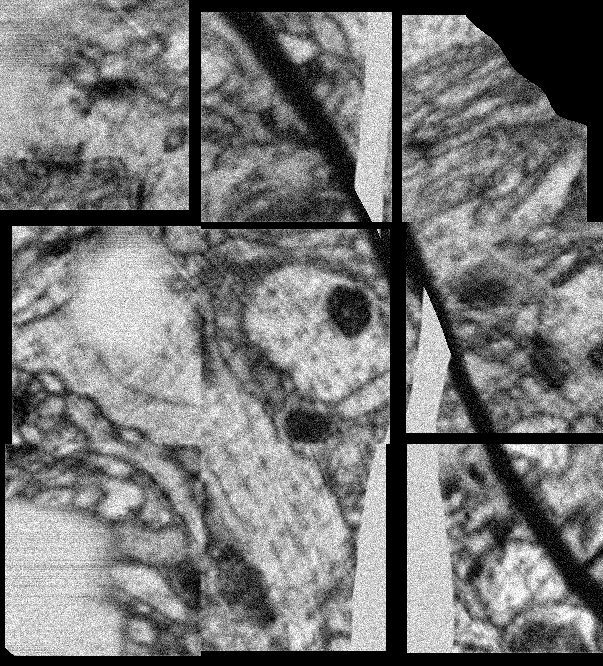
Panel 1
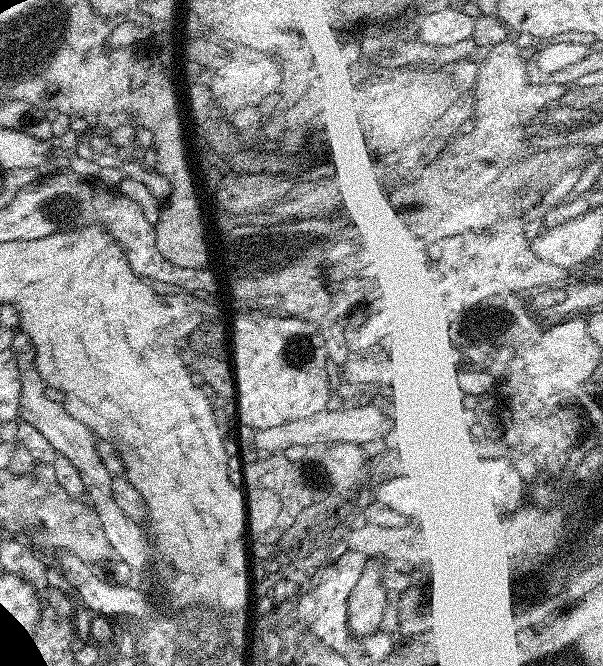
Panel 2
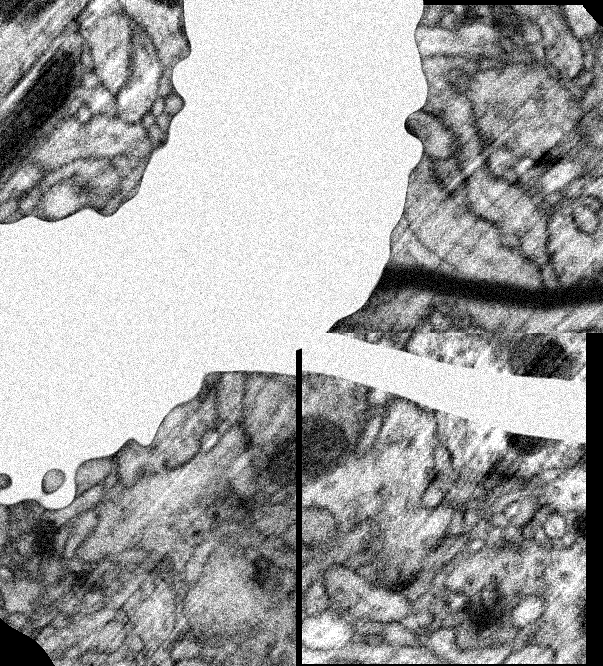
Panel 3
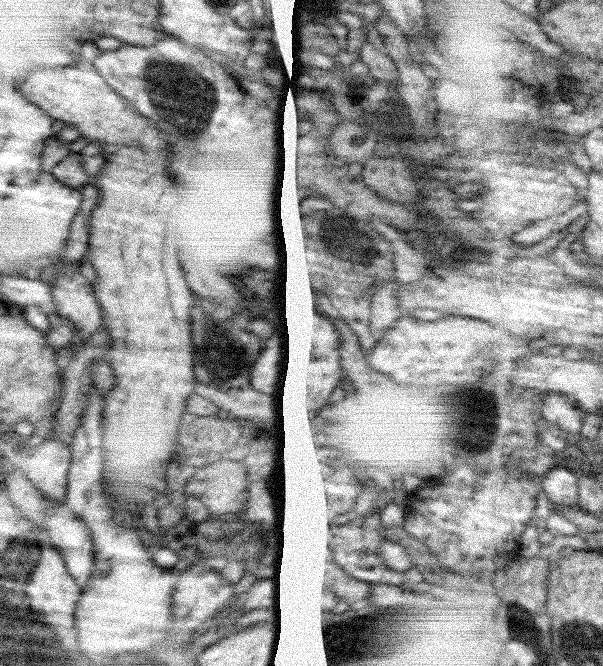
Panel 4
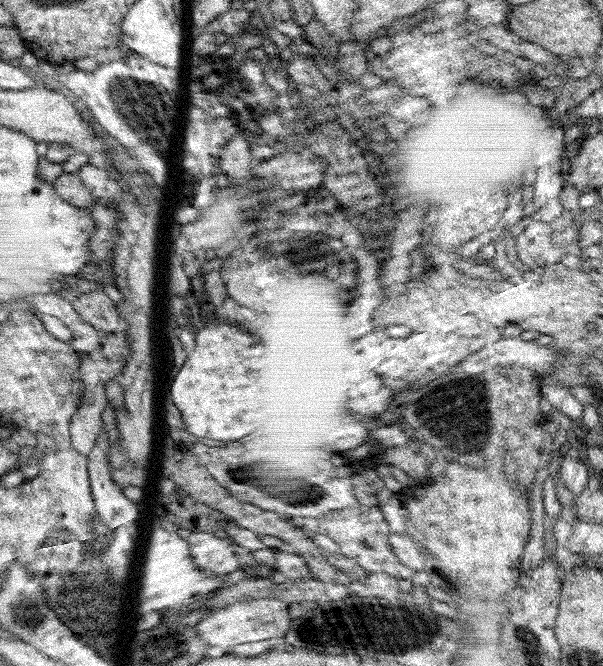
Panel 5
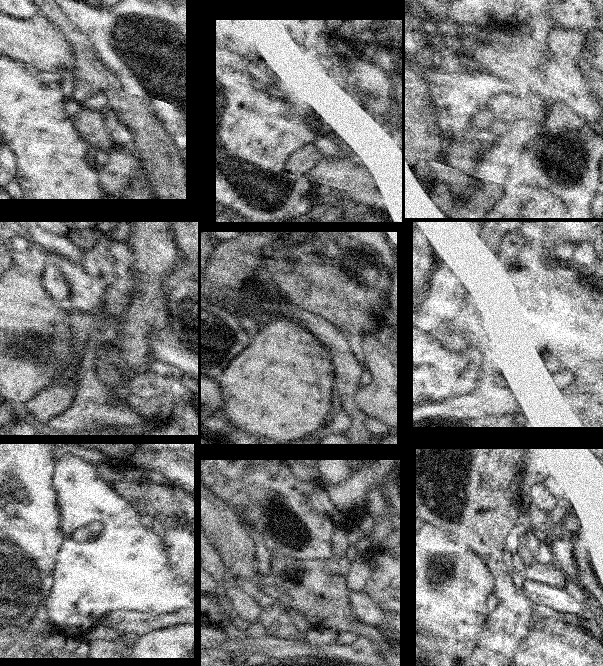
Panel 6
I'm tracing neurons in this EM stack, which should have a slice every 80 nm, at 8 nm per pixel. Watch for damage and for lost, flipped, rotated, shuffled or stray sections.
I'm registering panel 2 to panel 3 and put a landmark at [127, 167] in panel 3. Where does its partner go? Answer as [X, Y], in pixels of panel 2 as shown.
[362, 511]

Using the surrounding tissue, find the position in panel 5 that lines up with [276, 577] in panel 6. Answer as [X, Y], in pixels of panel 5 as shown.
[308, 530]

